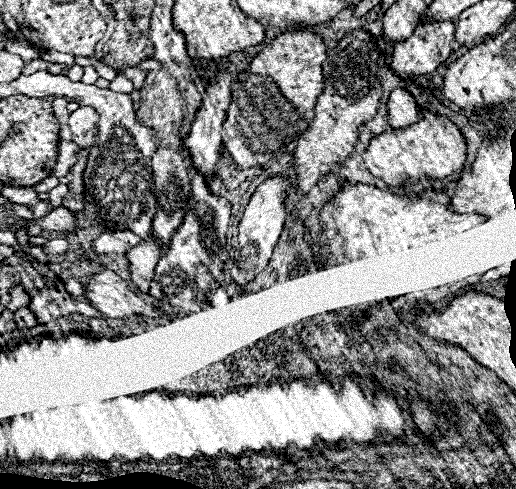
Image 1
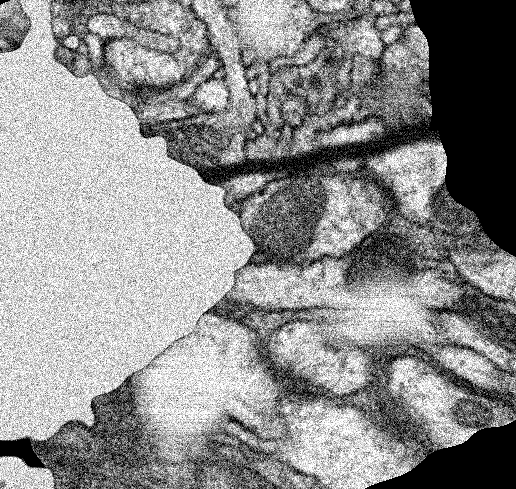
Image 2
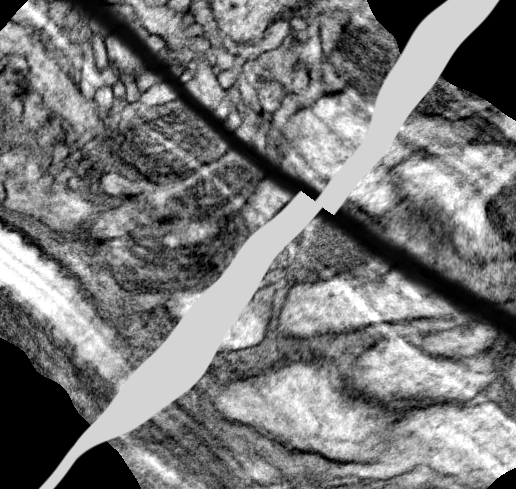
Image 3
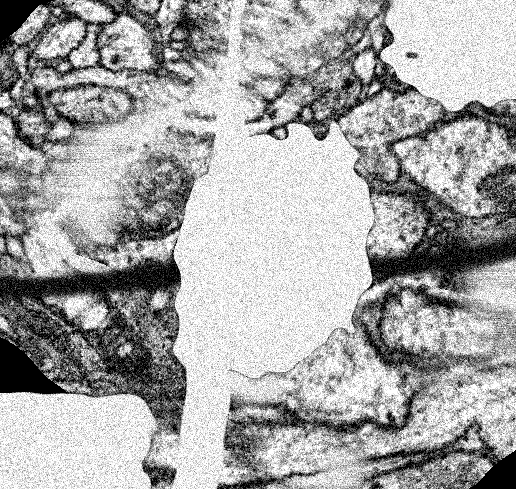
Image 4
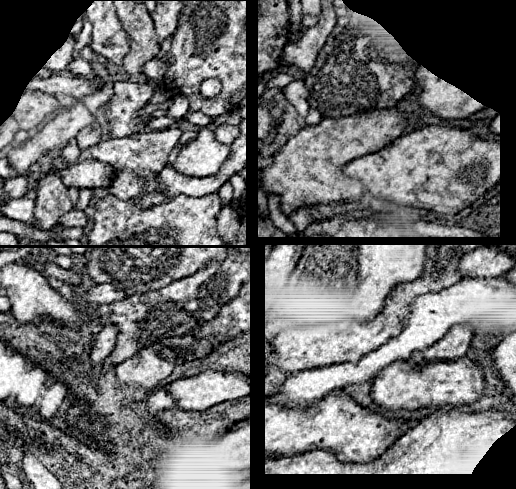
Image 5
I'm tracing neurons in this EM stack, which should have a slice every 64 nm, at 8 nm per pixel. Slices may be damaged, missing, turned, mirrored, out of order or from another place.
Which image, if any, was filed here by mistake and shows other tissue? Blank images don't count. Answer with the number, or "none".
none

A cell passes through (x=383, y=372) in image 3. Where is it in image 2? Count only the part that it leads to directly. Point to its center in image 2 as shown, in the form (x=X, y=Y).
(x=302, y=346)

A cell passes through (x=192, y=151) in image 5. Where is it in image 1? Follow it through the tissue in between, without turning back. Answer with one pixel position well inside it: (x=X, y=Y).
(x=84, y=121)

